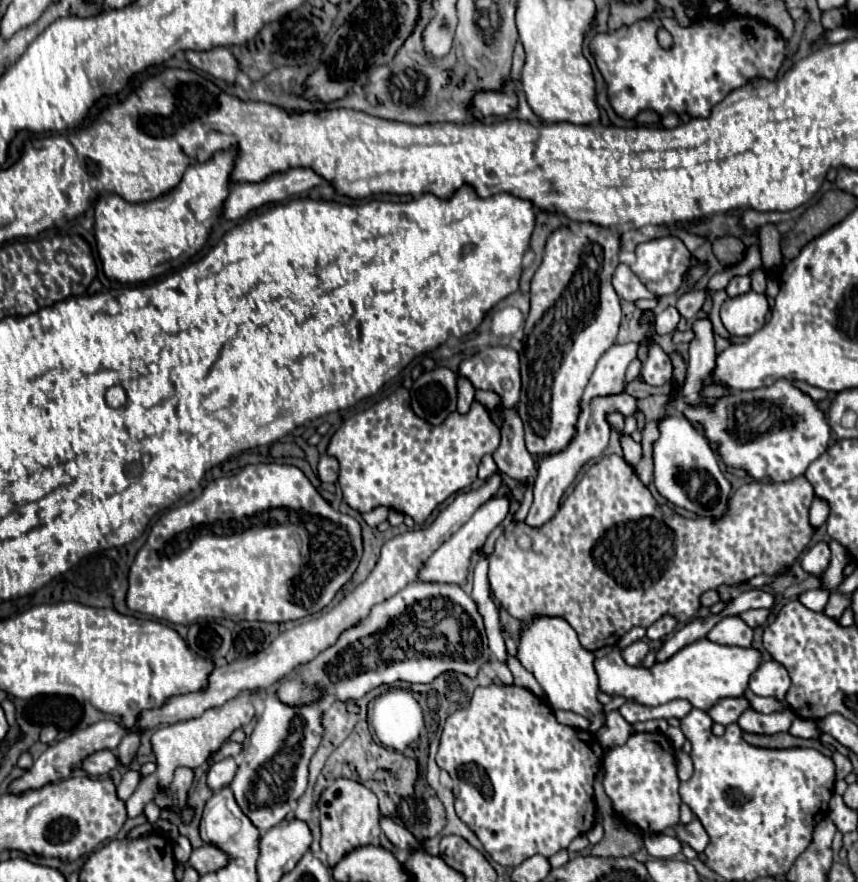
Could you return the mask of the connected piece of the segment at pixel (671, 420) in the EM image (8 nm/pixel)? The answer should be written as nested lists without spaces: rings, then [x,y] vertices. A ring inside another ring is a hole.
[[[664,417],[660,423],[660,439],[654,443],[654,485],[670,503],[684,507],[698,517],[708,517],[720,521],[728,513],[728,501],[732,495],[732,485],[718,467],[718,457],[710,449],[704,435],[700,435],[686,417]],[[704,473],[704,485],[700,489],[690,489],[680,475]]]

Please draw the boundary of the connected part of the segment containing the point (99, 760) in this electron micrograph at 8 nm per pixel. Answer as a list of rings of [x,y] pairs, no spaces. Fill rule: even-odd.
[[[104,749],[104,751],[96,751],[96,753],[88,755],[80,763],[80,769],[84,769],[92,777],[98,777],[98,775],[108,775],[116,765],[118,765],[116,755],[112,751],[108,751],[108,749]]]

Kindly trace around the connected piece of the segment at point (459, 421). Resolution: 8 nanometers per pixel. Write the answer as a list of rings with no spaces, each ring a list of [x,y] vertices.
[[[398,389],[374,407],[350,417],[342,423],[342,427],[334,433],[328,445],[328,455],[340,461],[340,487],[344,493],[344,501],[364,513],[376,507],[388,507],[402,515],[410,515],[418,525],[424,525],[430,513],[444,503],[450,495],[458,493],[460,489],[470,487],[478,477],[480,459],[486,453],[494,453],[500,445],[500,429],[492,423],[490,413],[484,405],[472,403],[468,415],[452,413],[444,425],[432,427],[424,423],[424,419],[416,419],[412,409],[408,407],[408,391]]]

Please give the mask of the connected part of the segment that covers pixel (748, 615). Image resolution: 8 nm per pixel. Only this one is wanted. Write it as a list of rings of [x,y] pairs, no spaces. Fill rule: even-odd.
[[[748,609],[748,611],[744,611],[740,617],[742,617],[750,627],[756,627],[756,625],[760,627],[760,625],[766,623],[768,615],[770,615],[768,609]]]

